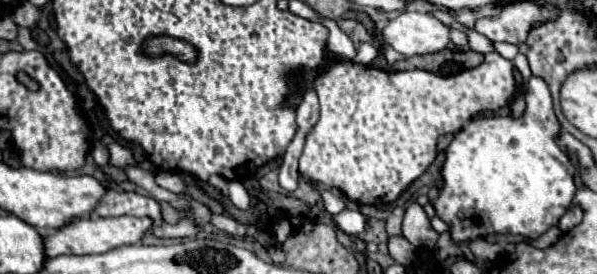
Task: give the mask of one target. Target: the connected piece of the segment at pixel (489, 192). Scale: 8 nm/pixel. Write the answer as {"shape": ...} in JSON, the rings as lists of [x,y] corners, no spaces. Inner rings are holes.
{"shape":[[[532,76],[528,80],[528,90],[524,94],[524,100],[526,100],[526,110],[520,118],[514,118],[512,114],[508,116],[482,116],[482,118],[474,118],[472,122],[468,122],[460,132],[454,134],[454,140],[450,142],[450,146],[446,148],[446,160],[442,164],[442,180],[444,180],[444,186],[440,188],[436,200],[430,200],[430,204],[434,206],[436,210],[436,216],[448,226],[448,232],[450,232],[450,238],[454,244],[470,244],[478,238],[486,238],[488,234],[520,234],[520,236],[526,236],[526,238],[540,238],[550,226],[558,224],[560,216],[570,208],[572,204],[572,196],[574,196],[574,182],[572,182],[572,158],[570,154],[558,144],[558,136],[560,136],[560,122],[556,120],[556,114],[554,114],[554,108],[552,108],[552,98],[550,98],[550,92],[548,92],[548,86],[544,84],[544,80],[540,80],[538,76]]]}

